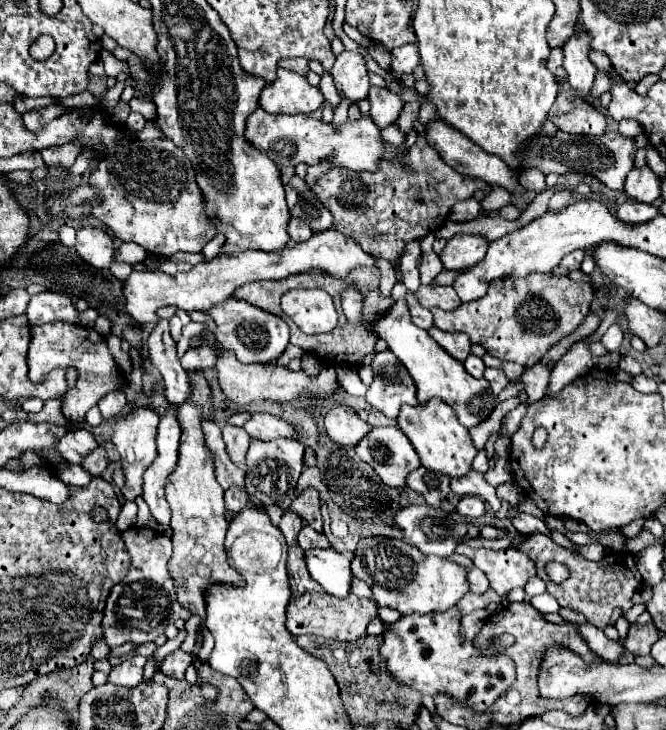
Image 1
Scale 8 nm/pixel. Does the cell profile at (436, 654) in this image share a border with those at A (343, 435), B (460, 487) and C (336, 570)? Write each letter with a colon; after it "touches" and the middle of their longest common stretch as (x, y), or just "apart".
A: apart
B: apart
C: apart

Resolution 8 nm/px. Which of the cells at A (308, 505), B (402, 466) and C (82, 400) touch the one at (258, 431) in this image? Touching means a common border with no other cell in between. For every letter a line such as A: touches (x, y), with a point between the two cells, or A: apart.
A: apart
B: apart
C: apart

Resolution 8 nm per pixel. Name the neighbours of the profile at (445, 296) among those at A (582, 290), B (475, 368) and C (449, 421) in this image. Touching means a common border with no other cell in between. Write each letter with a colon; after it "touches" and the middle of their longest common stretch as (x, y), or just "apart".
A: touches (445, 310)
B: apart
C: apart

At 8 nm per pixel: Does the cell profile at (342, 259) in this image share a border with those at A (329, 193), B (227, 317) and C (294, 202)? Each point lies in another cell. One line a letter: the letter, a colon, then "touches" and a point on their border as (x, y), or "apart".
A: touches (354, 241)
B: touches (218, 304)
C: touches (324, 230)

